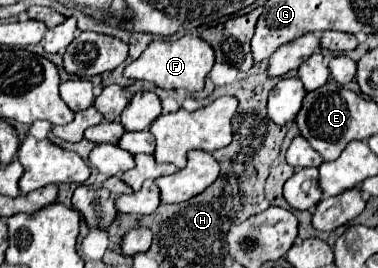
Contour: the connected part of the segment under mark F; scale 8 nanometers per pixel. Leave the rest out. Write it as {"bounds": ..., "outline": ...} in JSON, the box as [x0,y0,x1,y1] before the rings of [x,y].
{"bounds":[124,36,214,92],"outline":[[[180,36],[178,40],[154,40],[138,60],[126,66],[124,76],[136,78],[136,80],[148,80],[156,82],[160,88],[176,90],[184,88],[188,92],[200,92],[204,88],[204,80],[208,72],[214,66],[214,50],[208,42],[204,42],[198,36]]]}

